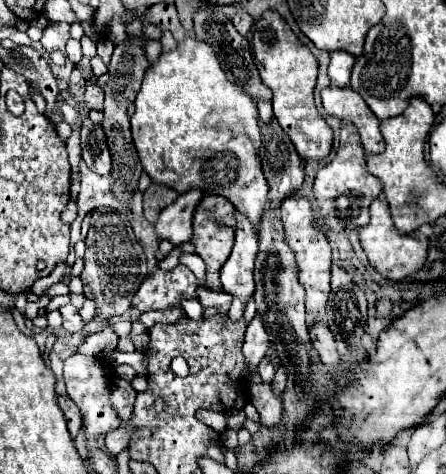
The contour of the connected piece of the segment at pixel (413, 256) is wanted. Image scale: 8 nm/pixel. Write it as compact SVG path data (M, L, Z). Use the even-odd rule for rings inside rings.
M377 198L371 204L371 222L359 230L359 238L361 238L361 246L363 246L371 266L389 280L403 280L403 278L415 274L417 270L421 270L425 264L427 248L429 248L427 236L423 236L419 230L401 234L393 226L393 220L389 214L389 204L383 198Z

